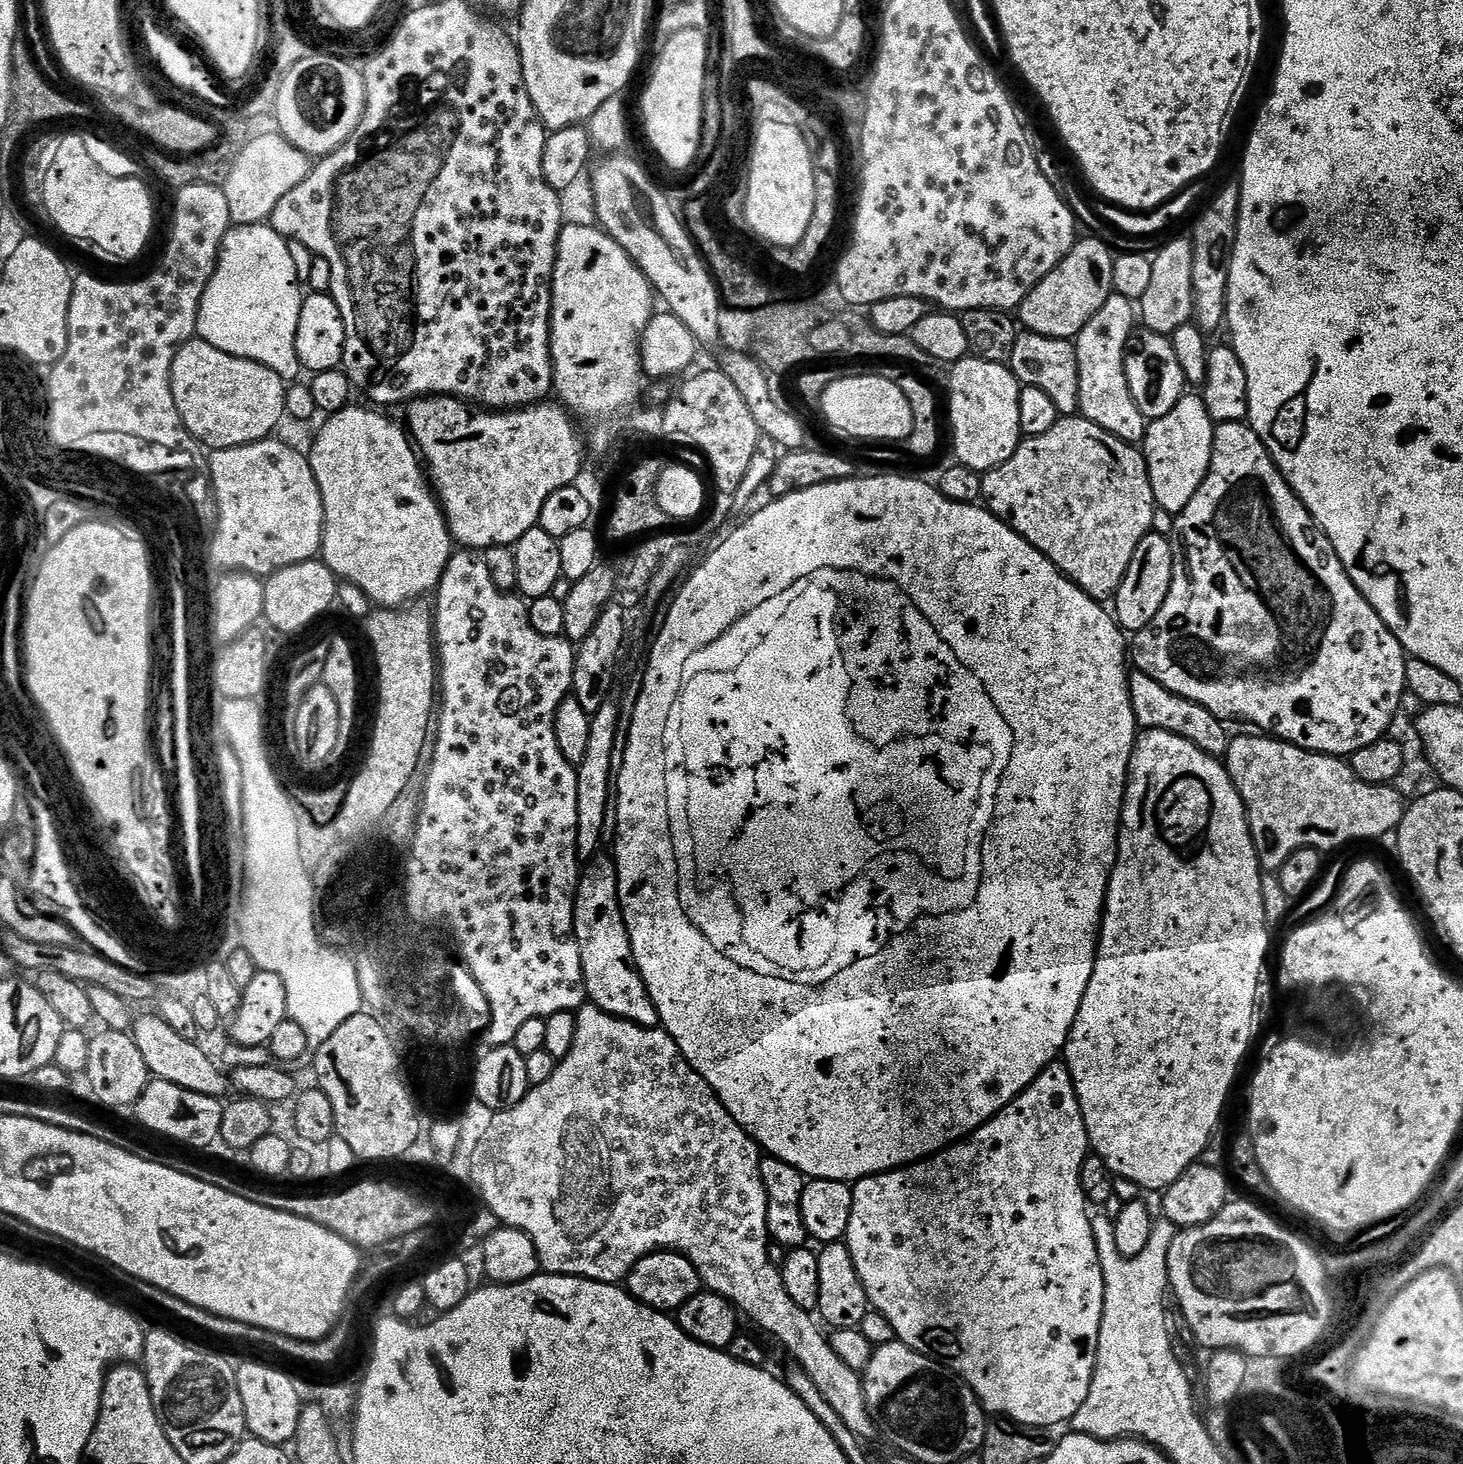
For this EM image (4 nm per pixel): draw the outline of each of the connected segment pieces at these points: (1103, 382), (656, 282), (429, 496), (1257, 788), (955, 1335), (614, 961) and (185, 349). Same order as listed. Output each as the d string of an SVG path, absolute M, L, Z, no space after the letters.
M1113 294L1106 298L1102 310L1098 310L1098 314L1094 314L1090 322L1086 322L1083 330L1074 337L1078 354L1079 415L1133 446L1143 441L1146 431L1144 415L1140 413L1130 394L1124 365L1128 339L1137 324L1138 316L1134 311L1133 301Z
M616 154L613 160L608 160L605 164L600 164L596 169L593 167L592 172L592 204L596 207L595 223L603 228L609 236L614 238L614 242L618 242L618 246L622 246L622 250L626 250L626 254L633 260L639 268L644 271L644 277L652 283L655 295L665 300L667 311L672 312L689 327L696 341L701 345L712 344L720 340L719 334L719 312L722 309L722 301L720 299L720 291L716 288L716 282L712 279L712 273L708 271L707 264L704 263L696 245L688 248L688 268L684 268L684 264L680 264L680 260L676 260L676 256L672 256L672 248L668 248L668 244L664 244L664 237L656 229L655 223L650 219L649 213L636 205L636 188L632 185L632 180L636 180L640 176L640 168L628 156L620 156L624 154Z
M349 406L340 412L331 413L328 420L320 428L320 433L316 436L316 441L312 444L312 449L307 449L306 455L310 466L314 470L314 478L318 482L318 490L322 494L322 506L324 507L324 542L322 545L322 559L324 565L328 567L341 581L354 584L360 587L372 600L373 605L385 608L402 608L411 605L419 596L424 596L428 591L439 589L440 579L446 570L448 563L452 561L454 555L454 541L452 531L448 529L448 517L444 515L444 509L426 475L425 465L410 439L403 423L395 424L388 416L383 416L383 411L375 407L356 408Z
M1255 734L1256 736L1236 736L1233 735L1228 742L1228 750L1226 753L1226 767L1230 778L1234 782L1234 786L1238 790L1238 794L1244 803L1244 809L1248 811L1248 825L1252 831L1252 841L1256 847L1256 853L1260 859L1260 867L1265 873L1279 873L1280 868L1286 862L1286 858L1290 858L1290 854L1294 854L1303 848L1318 848L1321 853L1328 854L1331 848L1340 848L1343 844L1352 844L1355 840L1376 840L1379 836L1395 833L1399 828L1404 810L1406 807L1406 799L1402 793L1392 784L1371 784L1364 782L1362 778L1358 778L1358 774L1352 769L1351 763L1347 759L1339 756L1327 756L1321 752L1307 752L1298 746L1288 744L1284 740L1277 740L1268 734Z
M1057 1062L1051 1064L1046 1070L1042 1070L1042 1074L1038 1074L1035 1082L1022 1095L1014 1098L1014 1102L1006 1105L994 1119L987 1120L971 1136L964 1137L963 1140L952 1144L949 1148L945 1148L943 1152L937 1152L936 1155L928 1157L927 1160L917 1160L914 1164L902 1168L894 1168L891 1172L880 1172L877 1176L867 1176L852 1184L852 1209L850 1210L850 1226L848 1227L846 1243L850 1250L850 1258L854 1258L854 1270L858 1270L858 1278L868 1295L869 1305L875 1311L886 1314L886 1318L890 1318L890 1326L894 1326L899 1343L910 1346L915 1352L921 1352L922 1355L930 1356L933 1360L939 1360L956 1376L961 1376L989 1413L996 1412L992 1414L1000 1418L1014 1420L1017 1424L1025 1424L1031 1428L1052 1430L1055 1424L1060 1424L1063 1420L1064 1423L1071 1422L1074 1414L1078 1414L1082 1402L1086 1402L1086 1394L1090 1394L1090 1382L1094 1378L1094 1366L1096 1365L1096 1355L1098 1354L1098 1334L1102 1326L1102 1310L1104 1309L1104 1275L1098 1258L1096 1239L1092 1233L1092 1216L1090 1211L1088 1212L1087 1202L1084 1201L1084 1184L1080 1181L1080 1175L1084 1172L1084 1159L1087 1156L1090 1156L1088 1131L1084 1125L1082 1110L1074 1090L1074 1082L1070 1078L1070 1070L1067 1064Z
M597 855L583 869L576 891L576 941L582 954L584 988L588 991L588 1000L602 1011L640 1024L643 1028L655 1028L660 1024L660 1015L642 974L636 968L630 934L620 905L616 861L611 855L604 855Z
M194 338L190 342L186 342L178 350L178 354L174 358L174 366L172 367L172 393L174 394L174 402L178 406L178 414L182 418L182 422L186 426L186 430L190 430L190 434L205 449L215 450L217 448L237 448L238 446L246 446L247 444L256 444L259 440L269 439L273 435L272 432L280 424L280 419L285 419L284 410L284 394L286 391L286 382L278 374L274 374L274 370L270 370L266 366L262 366L258 362L250 362L246 358L238 358L226 354L222 350L218 350L218 346L210 346L210 342Z

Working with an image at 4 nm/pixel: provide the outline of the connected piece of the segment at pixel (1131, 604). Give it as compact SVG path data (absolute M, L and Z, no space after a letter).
M1151 531L1138 542L1138 550L1134 550L1134 558L1130 558L1130 570L1126 570L1126 578L1122 578L1122 586L1114 597L1116 622L1125 633L1135 634L1154 622L1154 614L1162 610L1162 602L1166 602L1166 594L1170 594L1170 582L1177 563L1173 541L1161 532Z

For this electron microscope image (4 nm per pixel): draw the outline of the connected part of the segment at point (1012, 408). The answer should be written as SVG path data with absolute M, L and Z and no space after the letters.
M973 355L951 365L949 372L946 412L952 415L955 459L981 474L1002 466L1018 450L1022 439L1018 422L1020 381L1008 364L986 362Z

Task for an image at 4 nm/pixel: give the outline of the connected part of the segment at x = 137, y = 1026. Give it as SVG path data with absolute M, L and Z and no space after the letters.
M137 1015L130 1035L141 1051L149 1073L155 1079L174 1082L174 1086L182 1086L182 1090L194 1090L207 1096L224 1098L229 1095L227 1092L230 1091L230 1080L227 1075L224 1077L223 1070L199 1048L201 1045L197 1041L182 1038L182 1034L177 1034L167 1022L162 1022L160 1015Z

